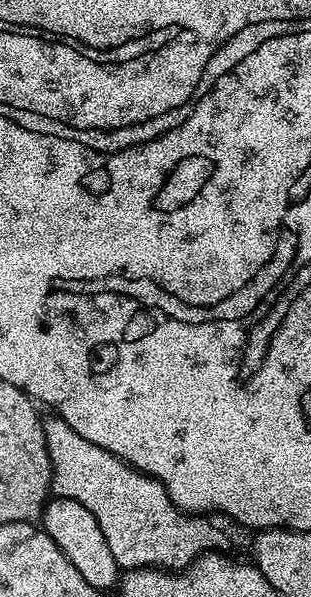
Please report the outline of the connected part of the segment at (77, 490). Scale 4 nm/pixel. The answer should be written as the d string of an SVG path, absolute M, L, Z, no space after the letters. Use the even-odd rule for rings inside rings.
M57 416L47 417L44 425L46 427L46 447L49 449L50 463L54 468L54 480L52 484L55 493L63 498L71 498L80 504L84 504L84 508L88 508L88 512L92 512L92 516L96 516L96 520L104 532L104 540L108 540L108 548L112 548L112 556L116 556L119 567L121 567L123 571L129 572L139 568L161 568L167 572L181 572L185 570L186 567L192 565L193 562L198 561L203 554L218 552L223 549L222 545L226 542L225 532L222 531L220 527L213 526L213 524L206 519L209 517L191 514L187 511L178 509L178 505L170 499L165 486L163 486L158 479L151 478L150 475L142 473L141 470L135 470L130 463L122 461L122 459L117 458L112 452L97 446L92 440L86 440L80 432L73 430L63 418Z

